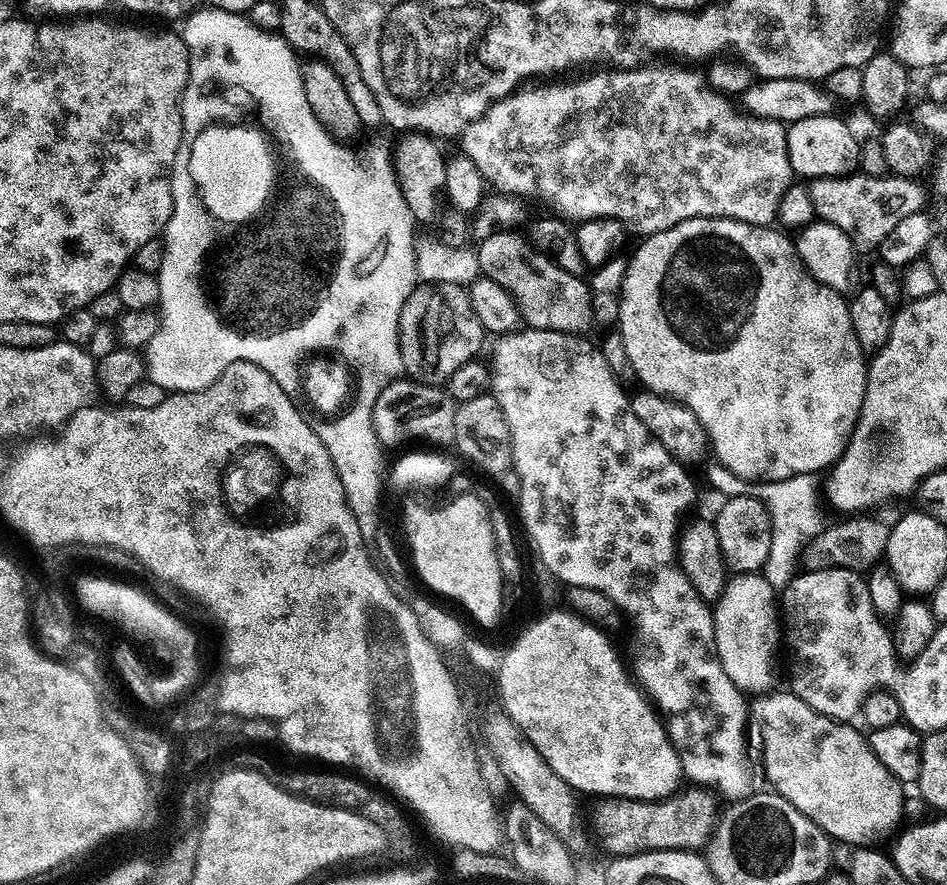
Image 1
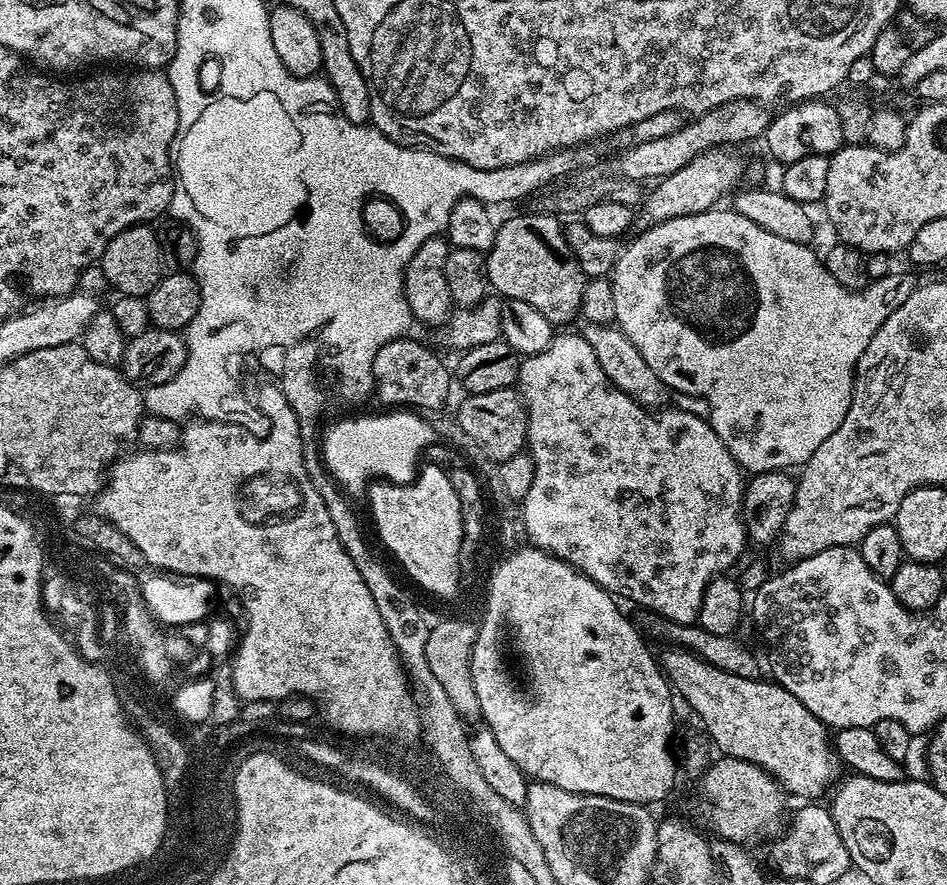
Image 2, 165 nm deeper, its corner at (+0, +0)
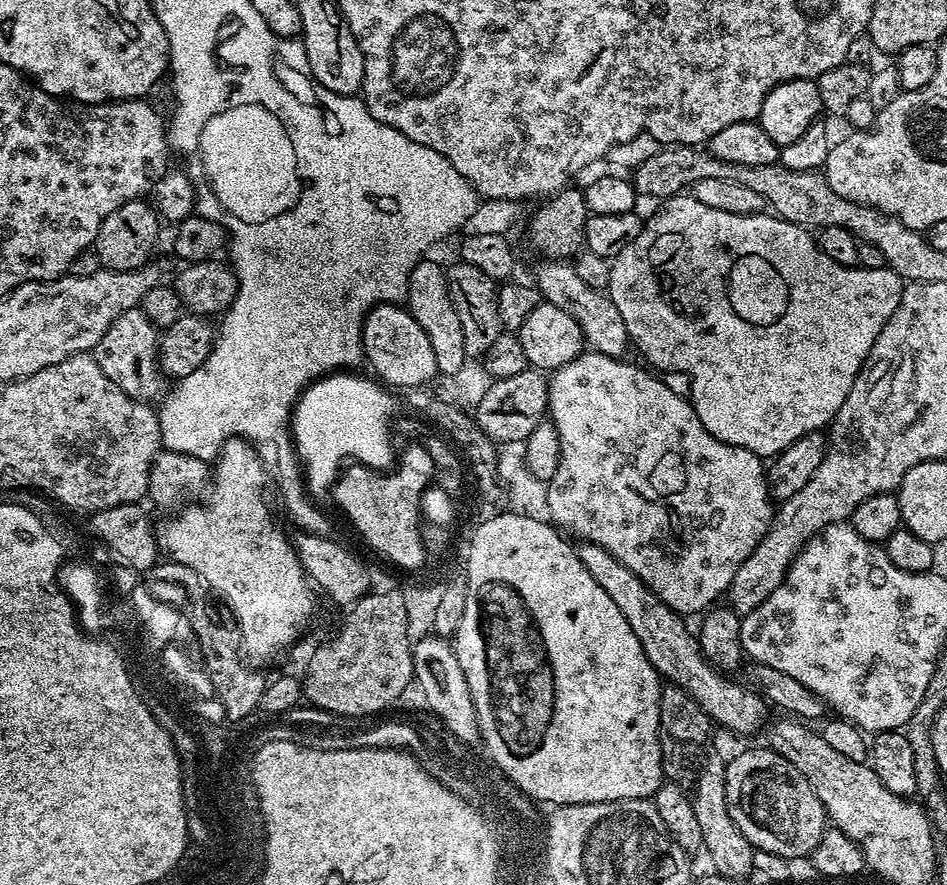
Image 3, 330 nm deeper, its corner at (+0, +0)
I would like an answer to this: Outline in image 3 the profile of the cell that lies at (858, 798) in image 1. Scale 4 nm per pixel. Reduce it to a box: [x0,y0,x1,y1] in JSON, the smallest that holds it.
[575,542,766,732]

